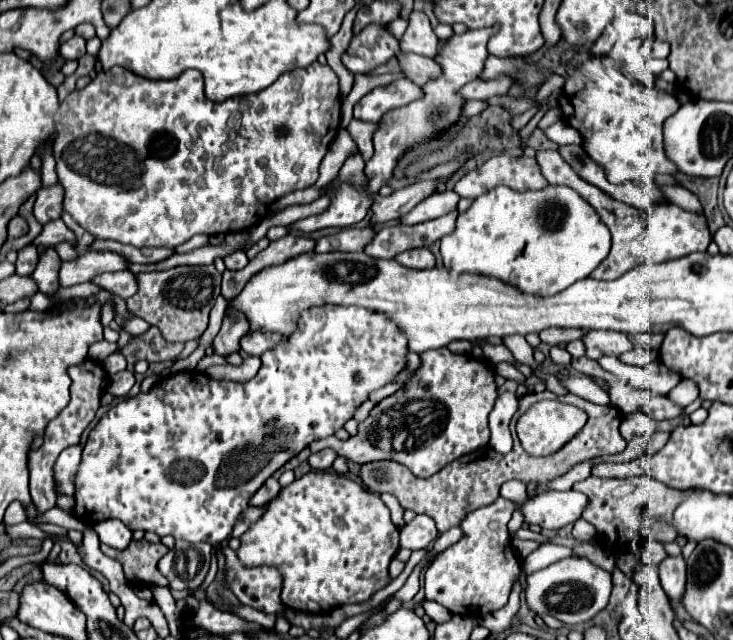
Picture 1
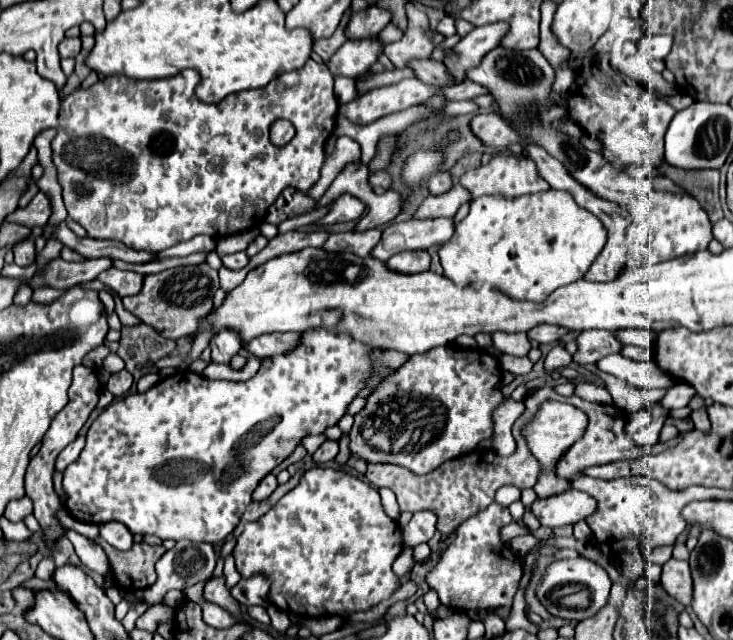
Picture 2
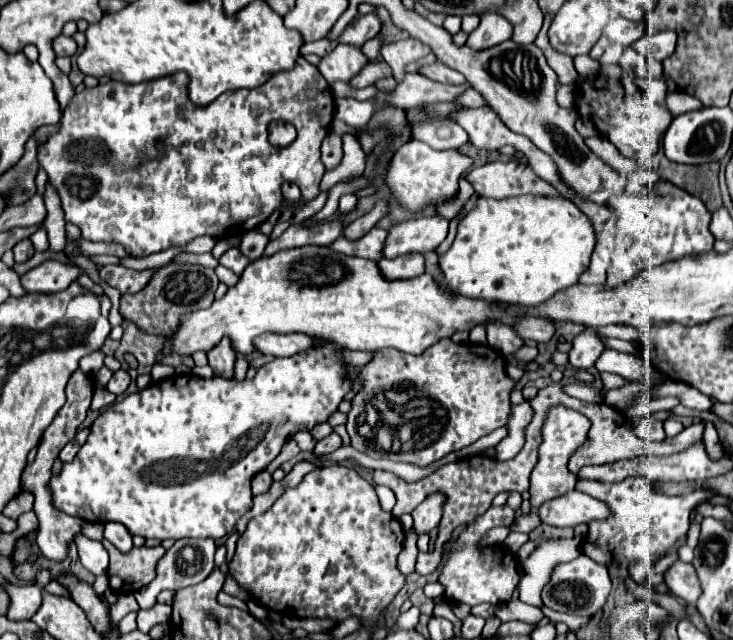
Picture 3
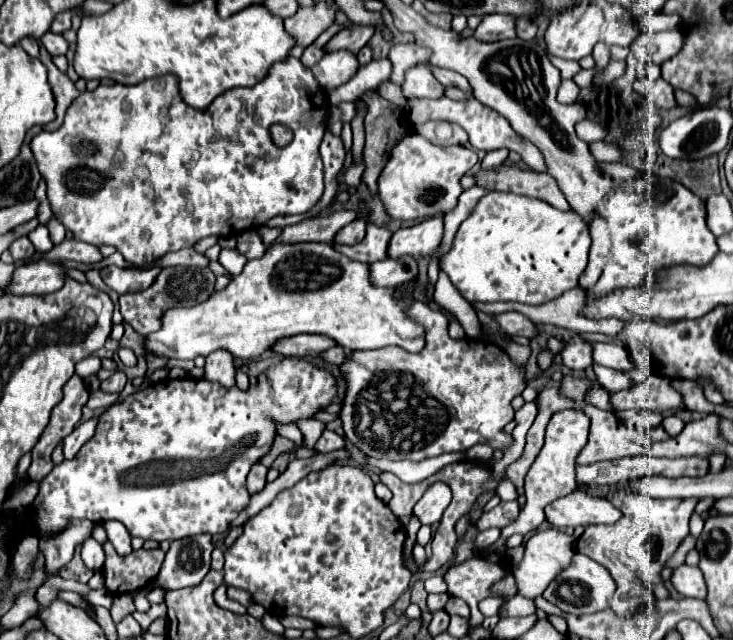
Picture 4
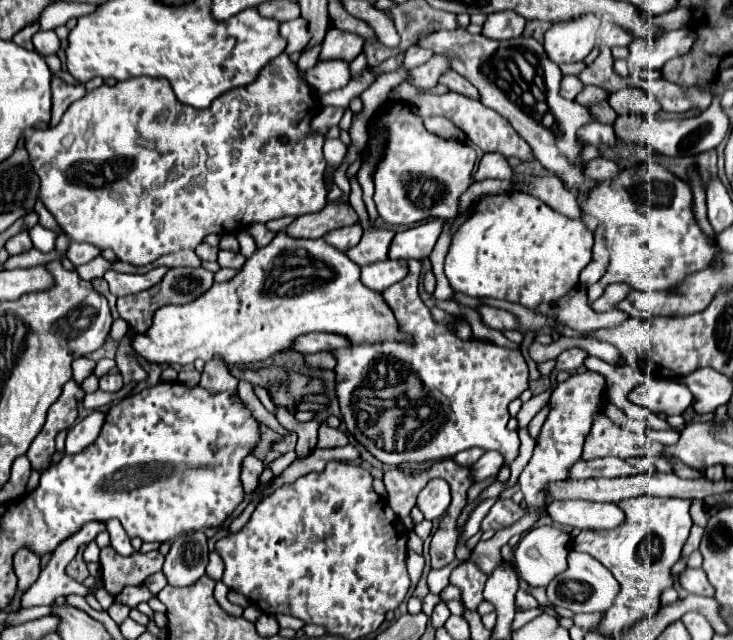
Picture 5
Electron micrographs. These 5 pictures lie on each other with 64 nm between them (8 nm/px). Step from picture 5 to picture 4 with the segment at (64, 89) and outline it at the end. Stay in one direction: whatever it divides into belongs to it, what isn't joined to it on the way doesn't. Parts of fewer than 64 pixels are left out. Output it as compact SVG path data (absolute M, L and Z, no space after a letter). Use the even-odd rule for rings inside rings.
M40 44L40 60L42 64L46 66L48 70L48 82L52 86L52 92L54 92L54 98L56 98L56 120L52 124L48 124L44 130L46 132L54 132L56 128L60 128L62 120L64 120L64 112L66 108L72 104L72 100L80 94L74 86L74 82L64 74L60 72L54 62L52 62L52 56L46 52L46 48Z

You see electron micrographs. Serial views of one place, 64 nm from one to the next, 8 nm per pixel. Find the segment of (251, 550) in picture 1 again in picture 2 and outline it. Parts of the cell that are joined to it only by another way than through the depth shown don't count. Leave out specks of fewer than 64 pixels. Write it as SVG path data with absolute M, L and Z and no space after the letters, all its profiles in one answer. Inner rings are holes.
M316 466L304 472L300 482L262 518L246 524L246 530L236 542L234 558L240 576L248 578L260 572L272 580L270 600L282 612L300 618L322 618L368 610L386 600L398 588L398 576L392 572L392 562L400 552L400 526L384 512L378 490L344 470Z

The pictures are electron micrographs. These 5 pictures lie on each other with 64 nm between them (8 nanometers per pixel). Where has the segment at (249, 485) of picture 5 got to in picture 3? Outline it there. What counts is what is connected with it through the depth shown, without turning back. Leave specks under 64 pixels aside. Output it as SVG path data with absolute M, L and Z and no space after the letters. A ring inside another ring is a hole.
M268 470L256 474L254 480L252 480L252 494L258 496L258 494L268 492L268 488L272 486L272 482L274 482L274 480L272 480L272 474L268 474Z

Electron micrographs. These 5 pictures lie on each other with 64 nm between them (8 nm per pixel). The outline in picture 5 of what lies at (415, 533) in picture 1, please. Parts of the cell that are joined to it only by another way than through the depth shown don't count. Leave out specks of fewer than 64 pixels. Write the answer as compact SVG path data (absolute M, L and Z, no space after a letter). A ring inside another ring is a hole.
M440 478L430 480L426 484L426 488L420 492L418 502L416 502L416 506L420 508L420 512L424 514L426 520L440 518L446 512L448 504L450 504L450 488Z

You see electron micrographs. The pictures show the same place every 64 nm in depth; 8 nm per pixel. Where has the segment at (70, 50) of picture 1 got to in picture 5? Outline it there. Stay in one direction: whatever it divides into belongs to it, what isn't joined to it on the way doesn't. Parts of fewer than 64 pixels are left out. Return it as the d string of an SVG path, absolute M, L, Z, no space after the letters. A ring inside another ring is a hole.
M38 30L32 38L34 46L36 46L36 52L42 54L42 56L50 56L50 54L56 54L60 50L60 38L56 36L56 32L44 32L44 30Z

